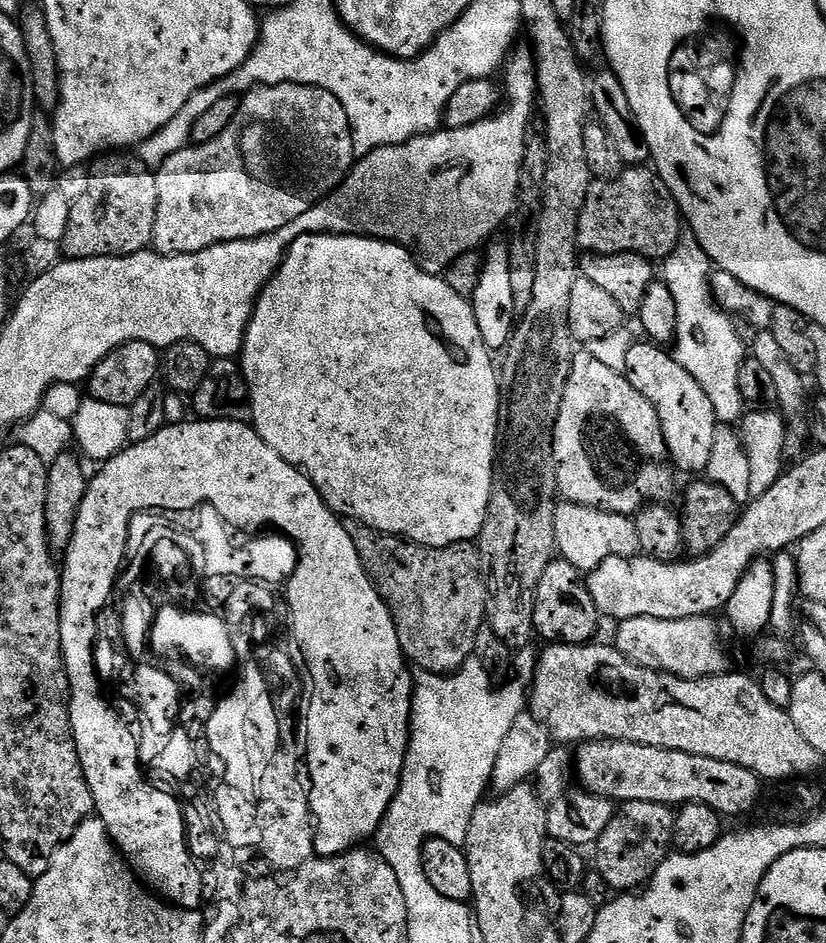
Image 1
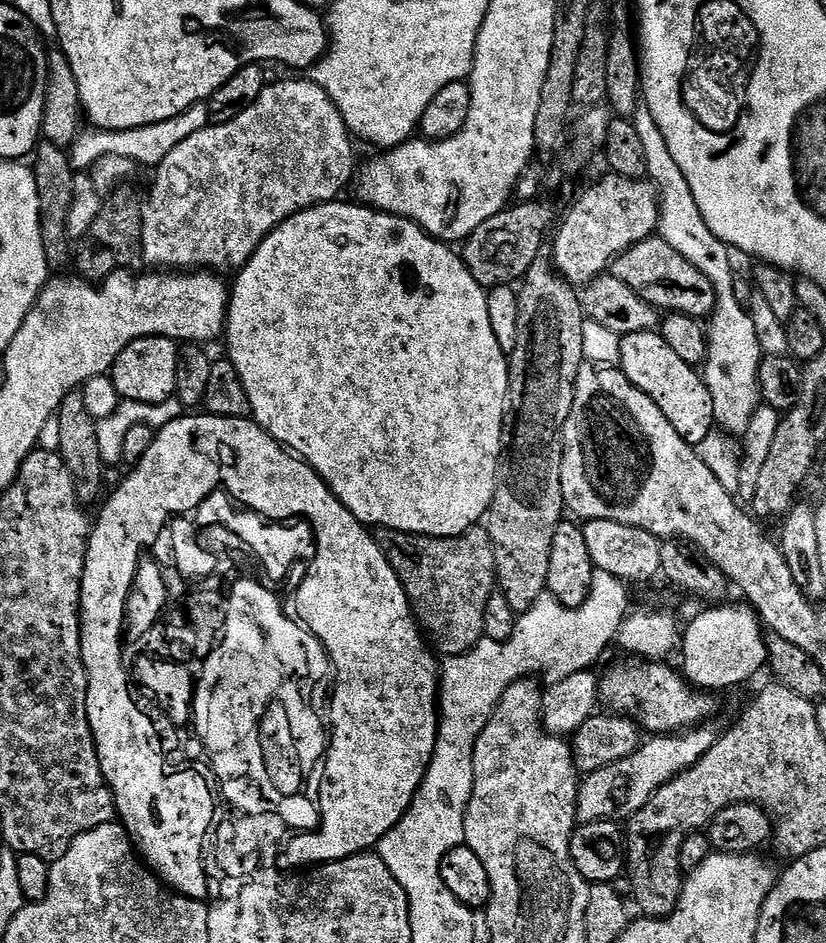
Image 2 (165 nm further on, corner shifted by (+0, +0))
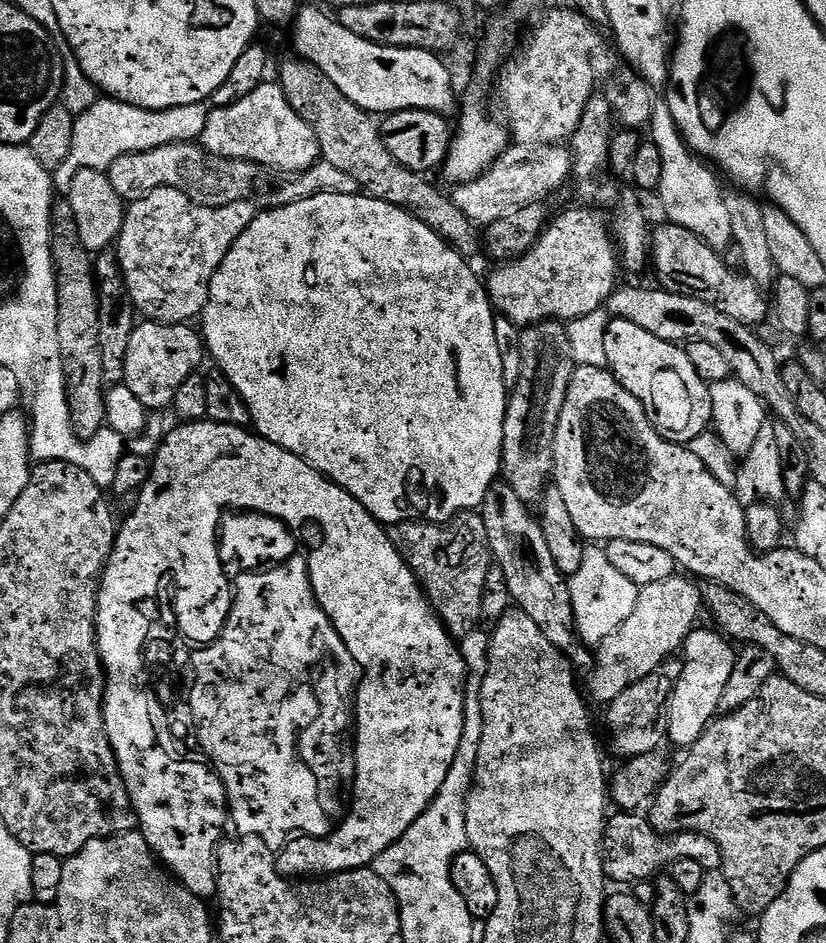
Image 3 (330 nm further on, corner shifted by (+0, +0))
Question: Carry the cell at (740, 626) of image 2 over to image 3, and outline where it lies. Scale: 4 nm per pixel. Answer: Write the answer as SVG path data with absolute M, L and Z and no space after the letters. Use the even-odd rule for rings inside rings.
M697 627L684 639L684 665L680 668L680 677L675 677L672 694L668 698L667 739L673 740L681 750L687 750L696 744L708 725L717 719L722 690L726 690L726 682L730 682L730 674L734 674L737 649L731 648L733 645L729 637L709 628Z

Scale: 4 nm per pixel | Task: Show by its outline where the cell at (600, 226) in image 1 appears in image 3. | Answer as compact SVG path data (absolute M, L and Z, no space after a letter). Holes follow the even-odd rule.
M579 206L580 208L572 208L569 212L564 212L556 221L554 219L544 229L537 243L533 246L529 252L518 259L509 263L501 263L496 268L497 272L492 277L487 277L486 287L488 290L488 299L492 302L492 307L497 313L502 314L510 322L514 322L517 328L523 330L532 327L533 324L541 324L544 320L559 320L561 322L571 322L582 318L586 314L594 314L601 311L607 305L608 300L611 298L612 293L616 291L618 287L618 281L616 281L616 264L618 268L618 245L614 239L613 233L610 231L610 224L603 220L599 216L599 211L593 210L588 206Z

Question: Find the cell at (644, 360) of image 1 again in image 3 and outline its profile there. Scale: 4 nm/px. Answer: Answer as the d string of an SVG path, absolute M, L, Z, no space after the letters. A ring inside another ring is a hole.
M615 318L609 319L606 330L606 358L616 381L630 390L646 410L648 420L662 438L688 446L712 423L712 393L710 386L698 378L687 351L681 345L654 338L642 326Z

